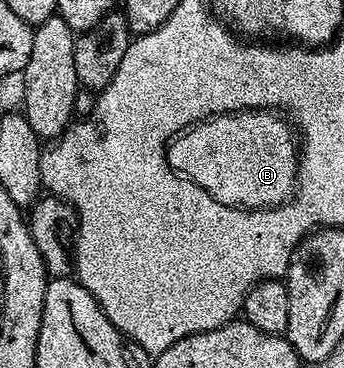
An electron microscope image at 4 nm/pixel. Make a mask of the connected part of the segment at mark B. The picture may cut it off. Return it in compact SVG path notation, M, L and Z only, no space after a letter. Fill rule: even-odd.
M272 110L226 112L185 128L167 145L168 165L172 171L193 180L218 202L231 208L276 208L279 204L287 204L298 183L298 136L285 117L284 121L274 113Z

